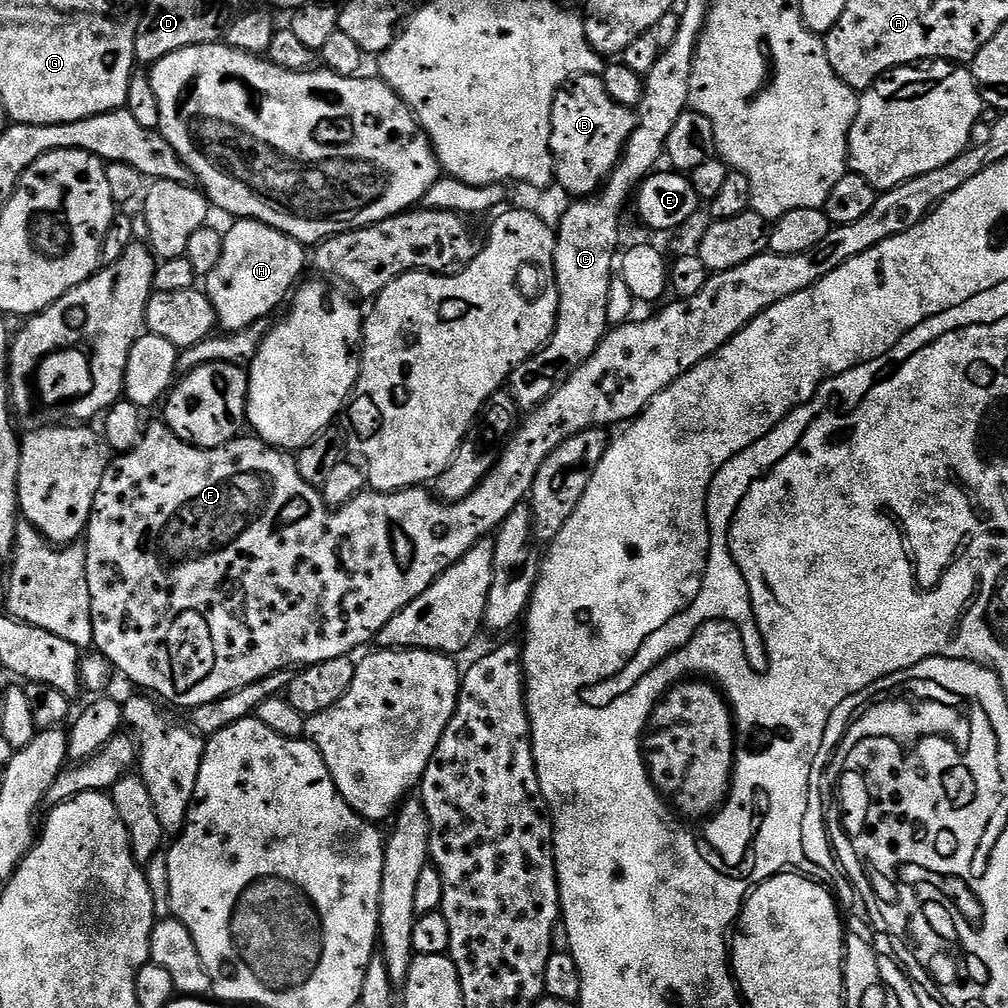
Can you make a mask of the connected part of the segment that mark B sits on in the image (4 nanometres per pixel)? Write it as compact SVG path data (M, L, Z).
M599 75L573 76L560 87L552 103L552 137L550 148L556 169L555 183L561 184L572 198L587 198L600 191L612 169L620 162L632 131L636 129L636 112L620 105L610 96Z

